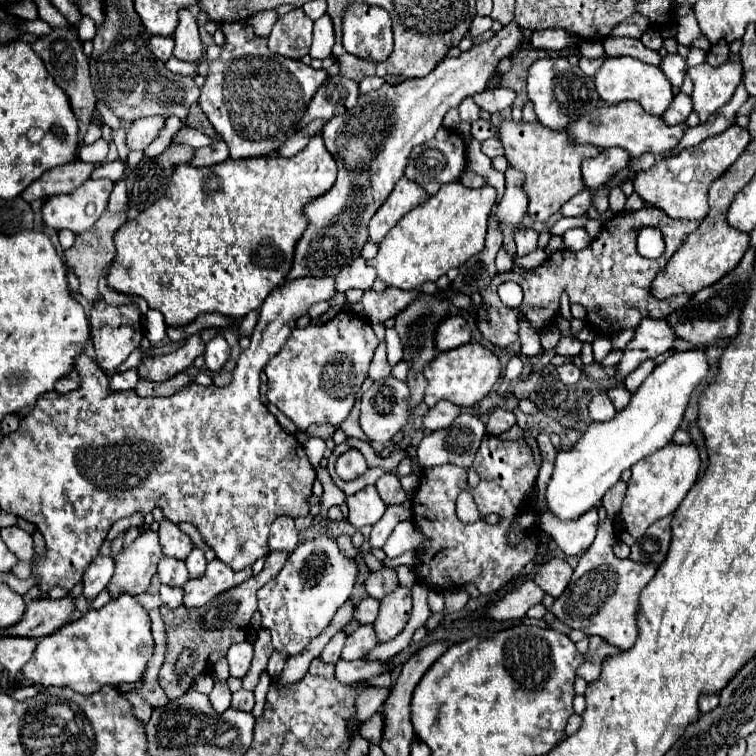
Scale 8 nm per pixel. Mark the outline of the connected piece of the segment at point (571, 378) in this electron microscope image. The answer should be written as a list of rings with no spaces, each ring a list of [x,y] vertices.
[[[563,364],[563,366],[559,366],[557,374],[559,374],[559,378],[565,384],[575,384],[581,378],[581,370],[575,364]]]

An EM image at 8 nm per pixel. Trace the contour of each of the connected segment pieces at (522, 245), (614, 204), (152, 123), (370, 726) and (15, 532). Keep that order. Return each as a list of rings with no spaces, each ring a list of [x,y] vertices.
[[[519,226],[519,230],[515,230],[515,240],[517,240],[517,256],[527,256],[537,248],[537,232],[525,226]]]
[[[617,186],[609,192],[609,206],[613,212],[621,212],[625,210],[625,202],[627,202],[627,196],[623,194],[623,190]]]
[[[147,116],[133,122],[127,128],[127,146],[131,150],[145,150],[159,136],[165,126],[165,120],[165,116]]]
[[[377,712],[377,714],[373,714],[369,720],[365,720],[361,724],[359,732],[361,732],[361,736],[365,740],[369,740],[371,744],[377,744],[379,746],[381,744],[381,738],[383,738],[383,728],[385,728],[385,716],[381,712]]]
[[[11,526],[11,528],[1,528],[1,538],[9,546],[9,550],[15,552],[15,556],[19,560],[25,560],[25,562],[33,560],[35,546],[33,546],[33,536],[31,534],[21,530],[19,526]]]

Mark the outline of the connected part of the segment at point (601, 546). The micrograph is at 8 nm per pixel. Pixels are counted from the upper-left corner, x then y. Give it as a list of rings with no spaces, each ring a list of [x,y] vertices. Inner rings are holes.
[[[605,520],[597,530],[597,538],[591,548],[579,558],[579,564],[573,572],[567,590],[555,600],[553,614],[569,628],[583,630],[589,636],[597,634],[609,644],[627,650],[635,644],[639,634],[639,594],[649,584],[651,576],[655,576],[657,566],[651,562],[643,564],[635,560],[617,558],[612,548],[615,537],[613,521]]]

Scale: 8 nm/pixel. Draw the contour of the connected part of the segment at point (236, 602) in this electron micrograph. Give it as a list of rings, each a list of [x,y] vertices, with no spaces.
[[[279,552],[267,554],[265,568],[257,576],[251,576],[241,586],[235,586],[235,588],[219,594],[217,598],[213,598],[209,604],[205,604],[201,608],[179,606],[175,610],[169,610],[167,606],[161,606],[161,618],[165,622],[165,632],[167,632],[167,646],[165,646],[165,662],[159,672],[159,686],[167,694],[169,702],[173,702],[183,692],[187,692],[187,678],[183,676],[181,680],[177,680],[175,668],[173,668],[175,658],[181,654],[181,650],[183,648],[197,648],[199,642],[207,642],[207,666],[211,666],[219,660],[219,652],[221,652],[221,656],[225,656],[225,652],[231,644],[247,640],[249,620],[251,620],[253,612],[257,610],[257,590],[261,586],[265,586],[271,578],[275,578],[275,574],[279,574],[285,560],[287,560],[287,554],[279,554]]]

